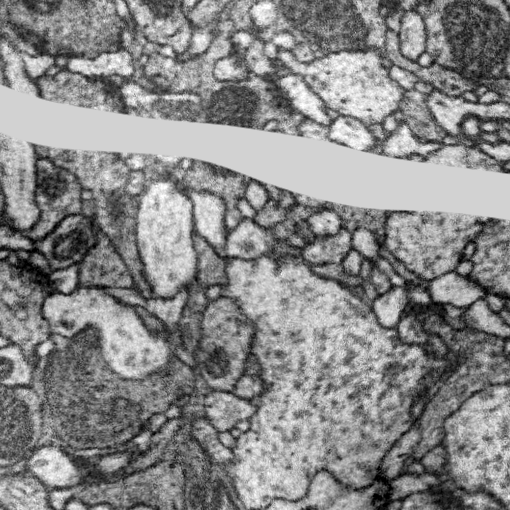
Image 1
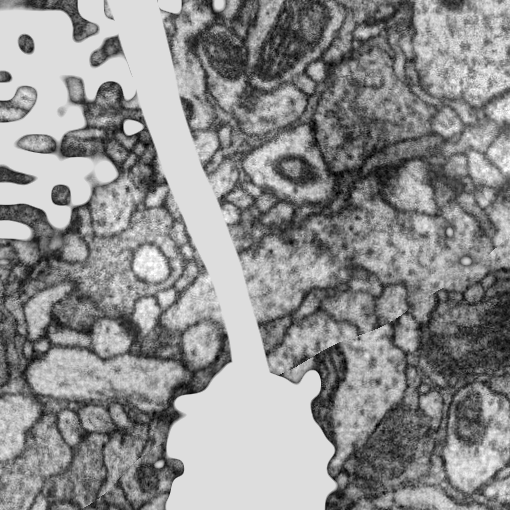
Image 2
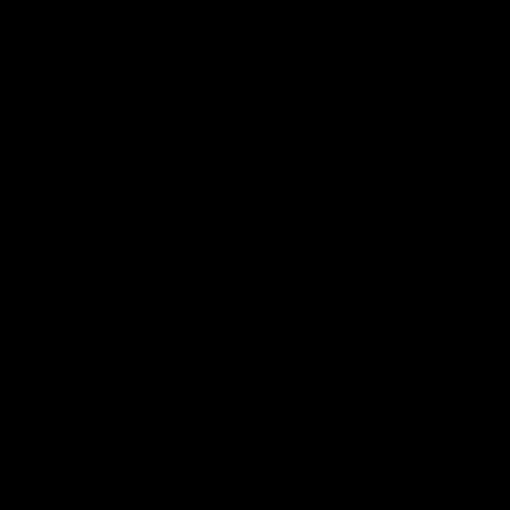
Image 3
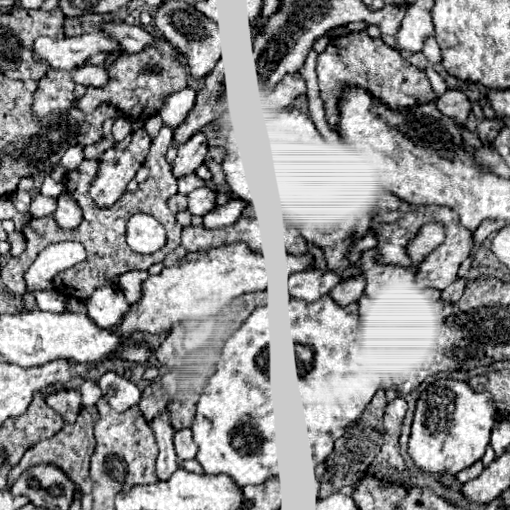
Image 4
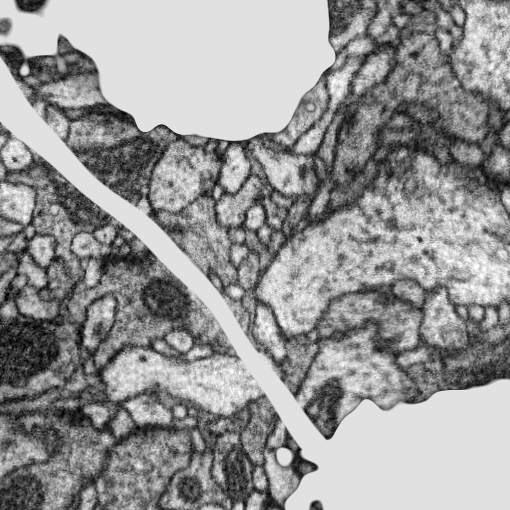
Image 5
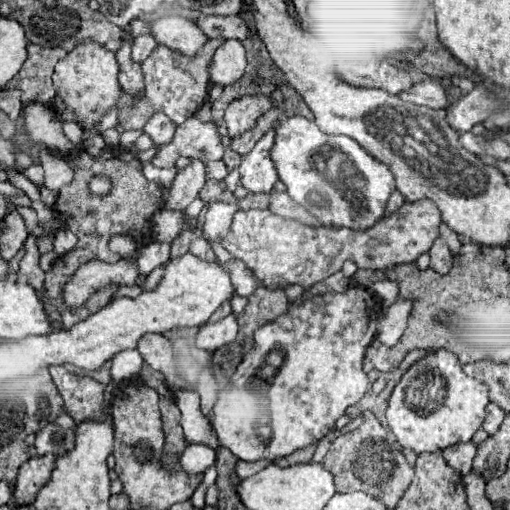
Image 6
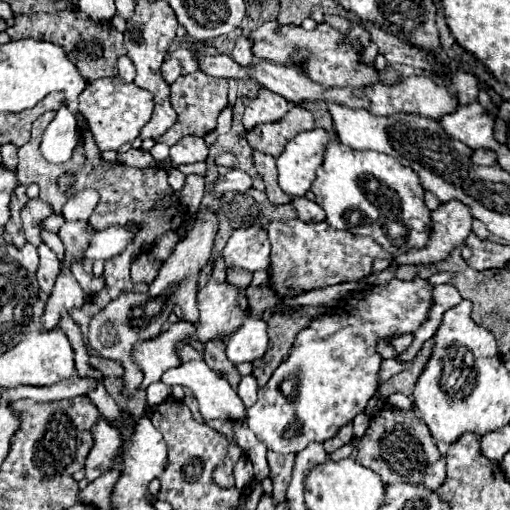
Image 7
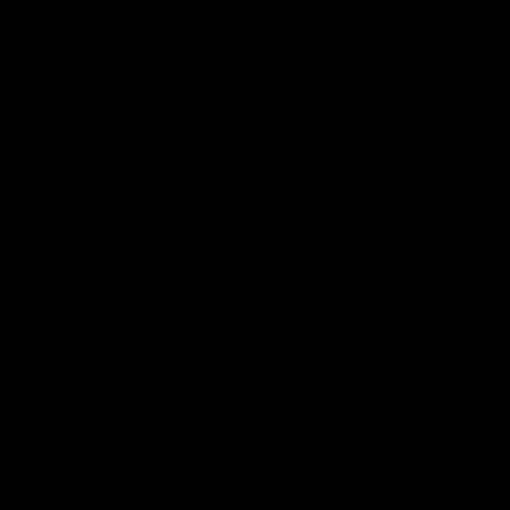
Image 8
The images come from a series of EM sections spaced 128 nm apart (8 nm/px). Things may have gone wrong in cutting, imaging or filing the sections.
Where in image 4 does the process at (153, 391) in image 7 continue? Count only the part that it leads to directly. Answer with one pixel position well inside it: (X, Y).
(122, 394)

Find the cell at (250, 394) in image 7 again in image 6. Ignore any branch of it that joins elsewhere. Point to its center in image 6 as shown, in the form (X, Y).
(207, 387)

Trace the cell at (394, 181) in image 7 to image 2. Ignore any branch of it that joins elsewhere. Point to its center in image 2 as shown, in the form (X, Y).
(315, 185)

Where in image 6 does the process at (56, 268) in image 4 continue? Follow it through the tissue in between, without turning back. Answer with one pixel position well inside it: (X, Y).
(65, 241)

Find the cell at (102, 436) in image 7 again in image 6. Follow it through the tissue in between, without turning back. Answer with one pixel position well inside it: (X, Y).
(59, 438)

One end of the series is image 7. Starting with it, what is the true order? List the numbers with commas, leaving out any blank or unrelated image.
7, 6, 4, 2, 5, 1

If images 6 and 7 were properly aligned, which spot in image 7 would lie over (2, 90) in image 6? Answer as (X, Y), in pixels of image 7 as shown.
(25, 117)

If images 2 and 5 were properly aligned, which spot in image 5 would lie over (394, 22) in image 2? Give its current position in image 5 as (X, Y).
(446, 5)

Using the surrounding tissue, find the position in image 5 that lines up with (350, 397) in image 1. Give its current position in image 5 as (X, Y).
(416, 213)

